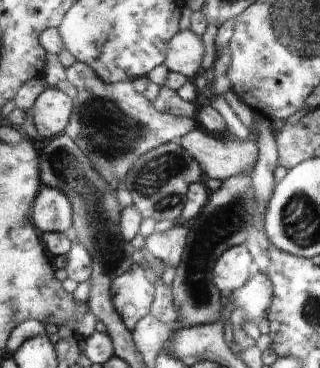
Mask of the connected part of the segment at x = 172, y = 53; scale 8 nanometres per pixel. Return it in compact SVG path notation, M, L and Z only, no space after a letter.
M188 29L172 38L164 64L169 71L183 74L188 80L193 80L202 72L200 64L203 56L204 44L201 36Z

